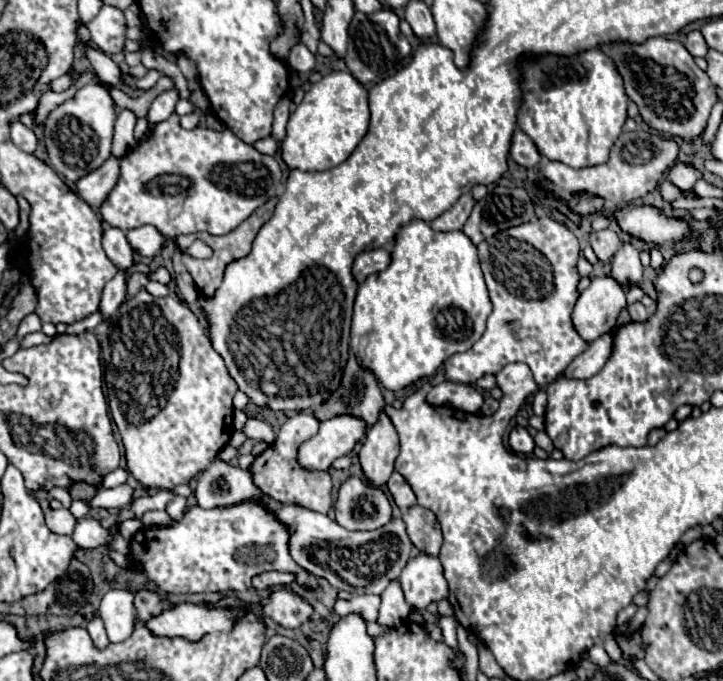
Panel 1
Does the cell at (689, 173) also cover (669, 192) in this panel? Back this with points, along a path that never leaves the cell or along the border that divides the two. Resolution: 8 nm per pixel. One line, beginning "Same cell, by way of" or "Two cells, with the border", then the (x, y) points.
Two cells, with the border (666, 177), (671, 182), (673, 182), (674, 185), (677, 185), (678, 189), (682, 189), (685, 196)

